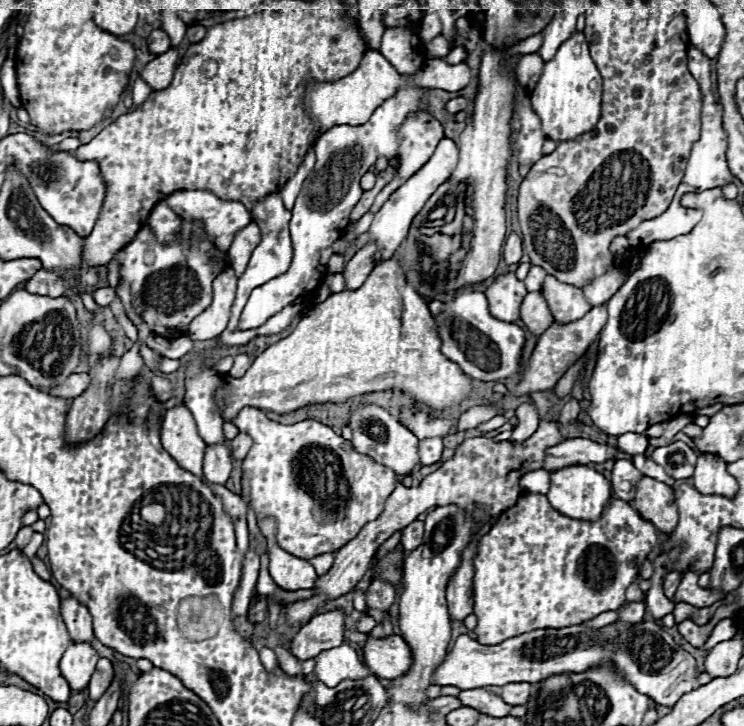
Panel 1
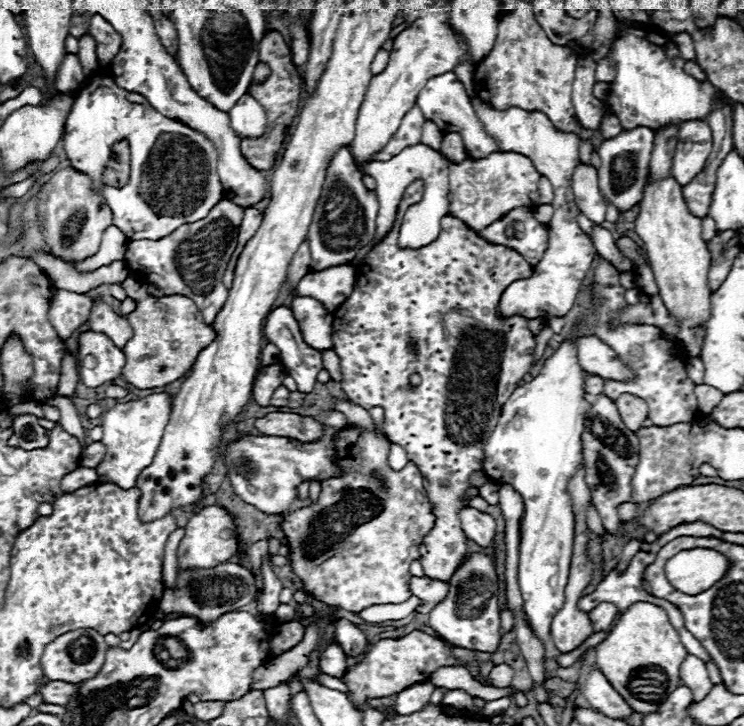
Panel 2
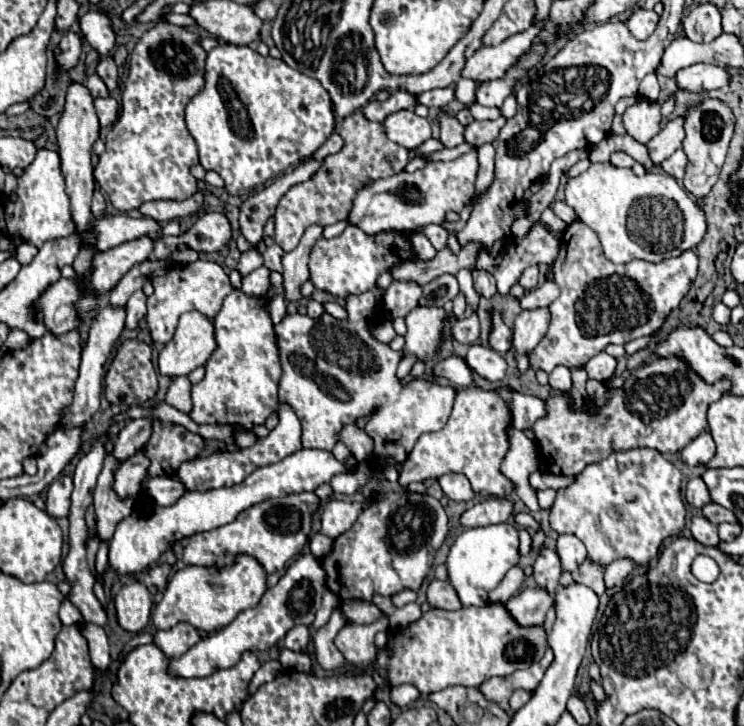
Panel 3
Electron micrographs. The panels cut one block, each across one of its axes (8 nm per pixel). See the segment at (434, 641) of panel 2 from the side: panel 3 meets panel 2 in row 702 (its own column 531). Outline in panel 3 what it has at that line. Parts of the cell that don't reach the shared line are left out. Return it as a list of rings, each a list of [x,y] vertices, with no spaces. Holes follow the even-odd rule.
[[[580,220],[572,222],[560,238],[558,258],[546,272],[546,280],[558,284],[560,296],[548,306],[552,320],[546,336],[530,352],[530,366],[548,374],[558,364],[568,368],[584,366],[606,344],[624,344],[654,334],[688,294],[696,272],[698,258],[692,250],[658,264],[646,260],[614,264],[602,254],[598,236]]]

